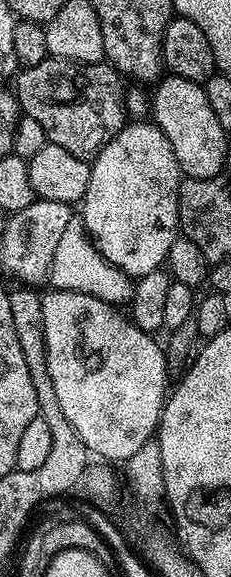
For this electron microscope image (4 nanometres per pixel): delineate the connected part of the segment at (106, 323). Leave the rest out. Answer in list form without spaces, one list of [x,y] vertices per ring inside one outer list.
[[[59,289],[46,292],[42,296],[43,303],[43,331],[47,339],[47,371],[51,371],[51,383],[55,383],[55,396],[59,398],[59,407],[63,407],[63,415],[71,427],[75,427],[75,435],[83,439],[83,443],[89,449],[94,458],[102,457],[102,462],[113,463],[109,461],[121,461],[127,463],[139,447],[143,447],[156,434],[157,426],[161,424],[161,410],[165,404],[167,396],[167,385],[165,389],[166,368],[166,350],[162,342],[157,342],[158,338],[151,333],[144,333],[139,326],[132,321],[118,306],[103,303],[103,299],[95,299],[91,295],[76,293],[70,289]]]

